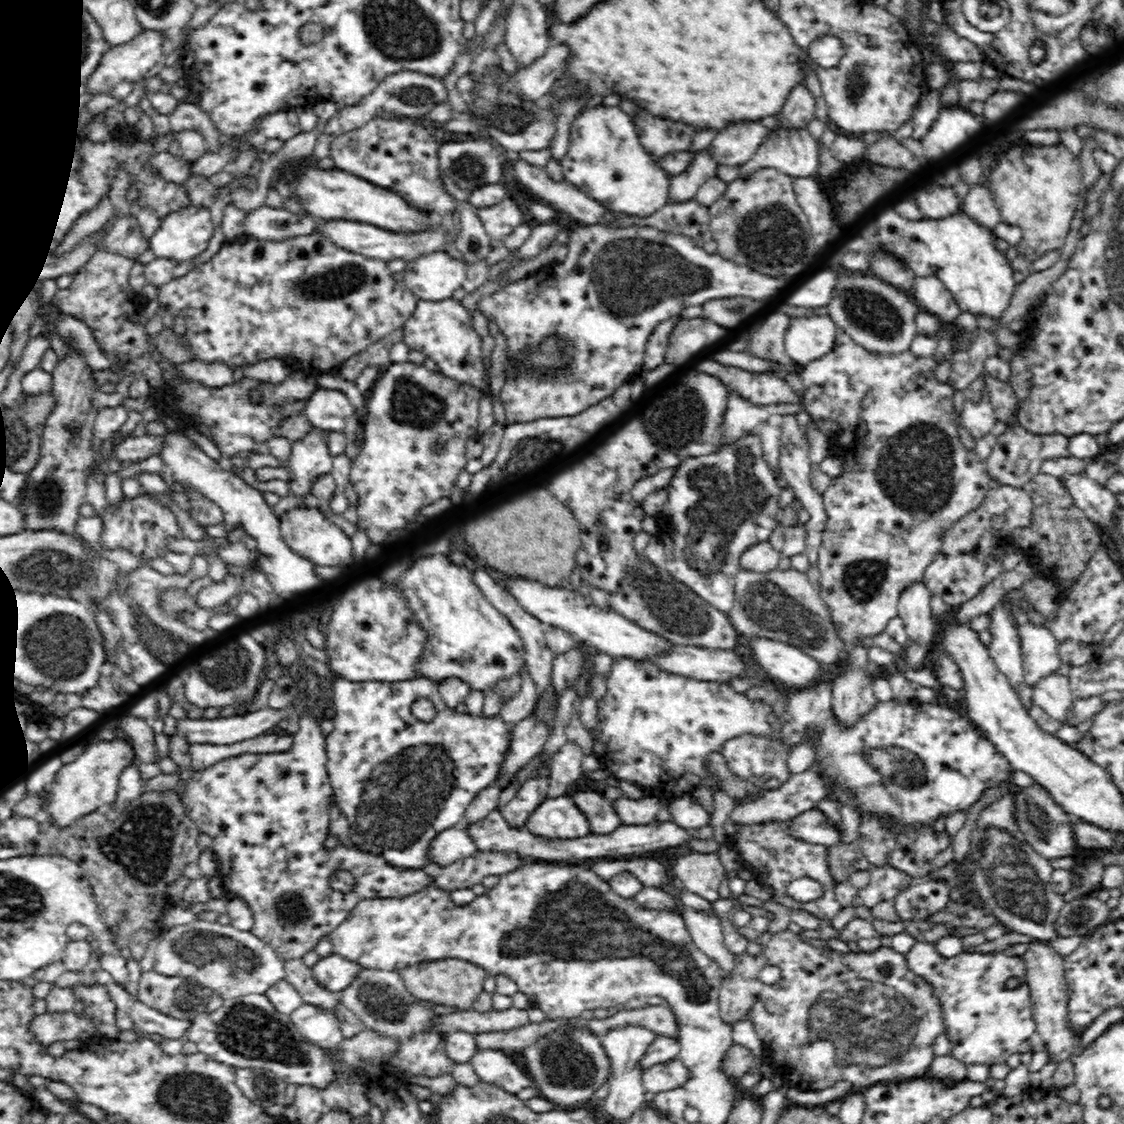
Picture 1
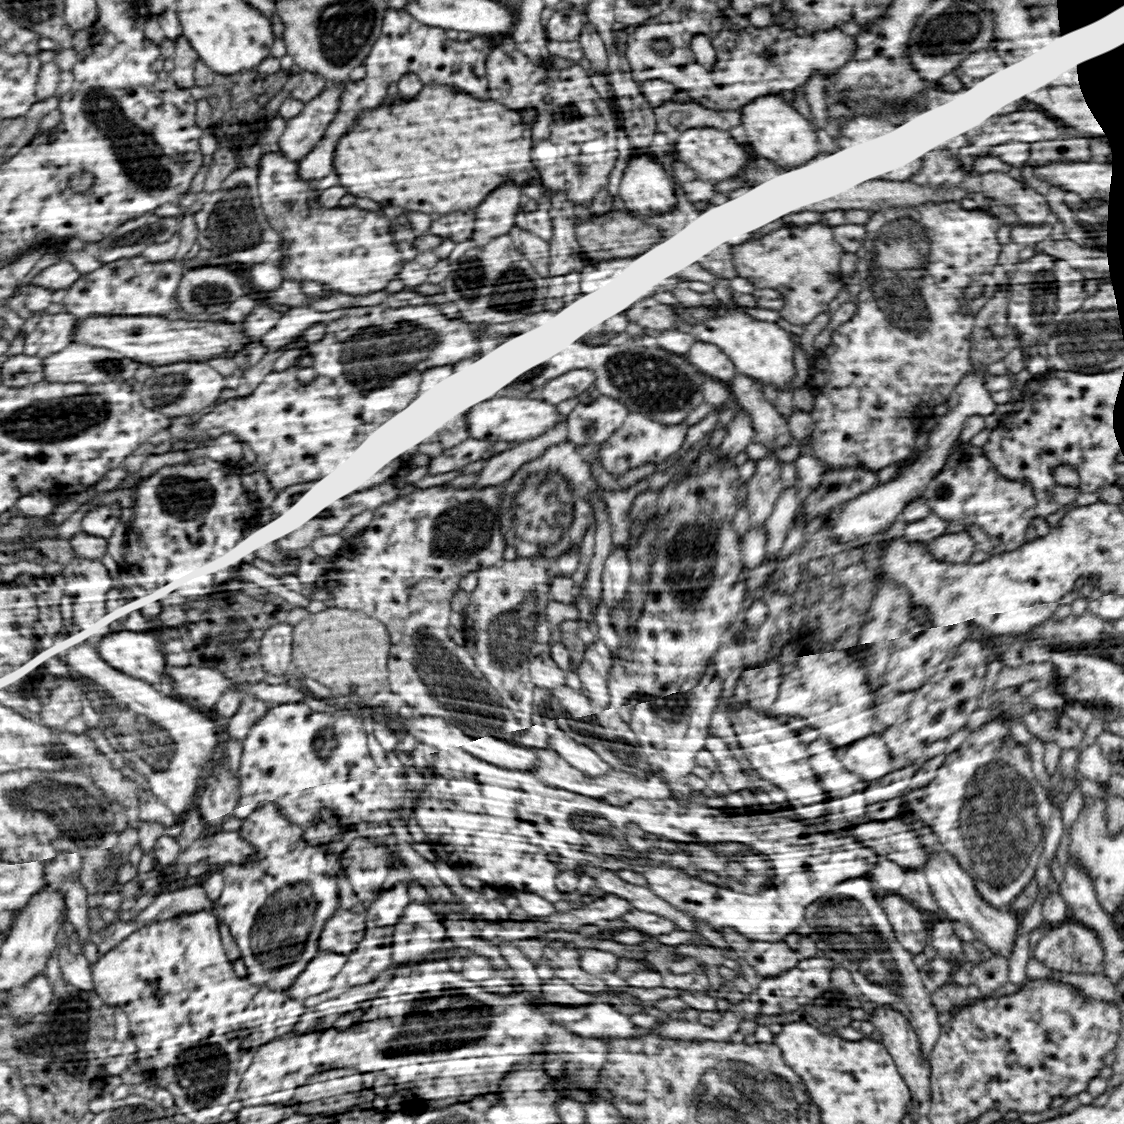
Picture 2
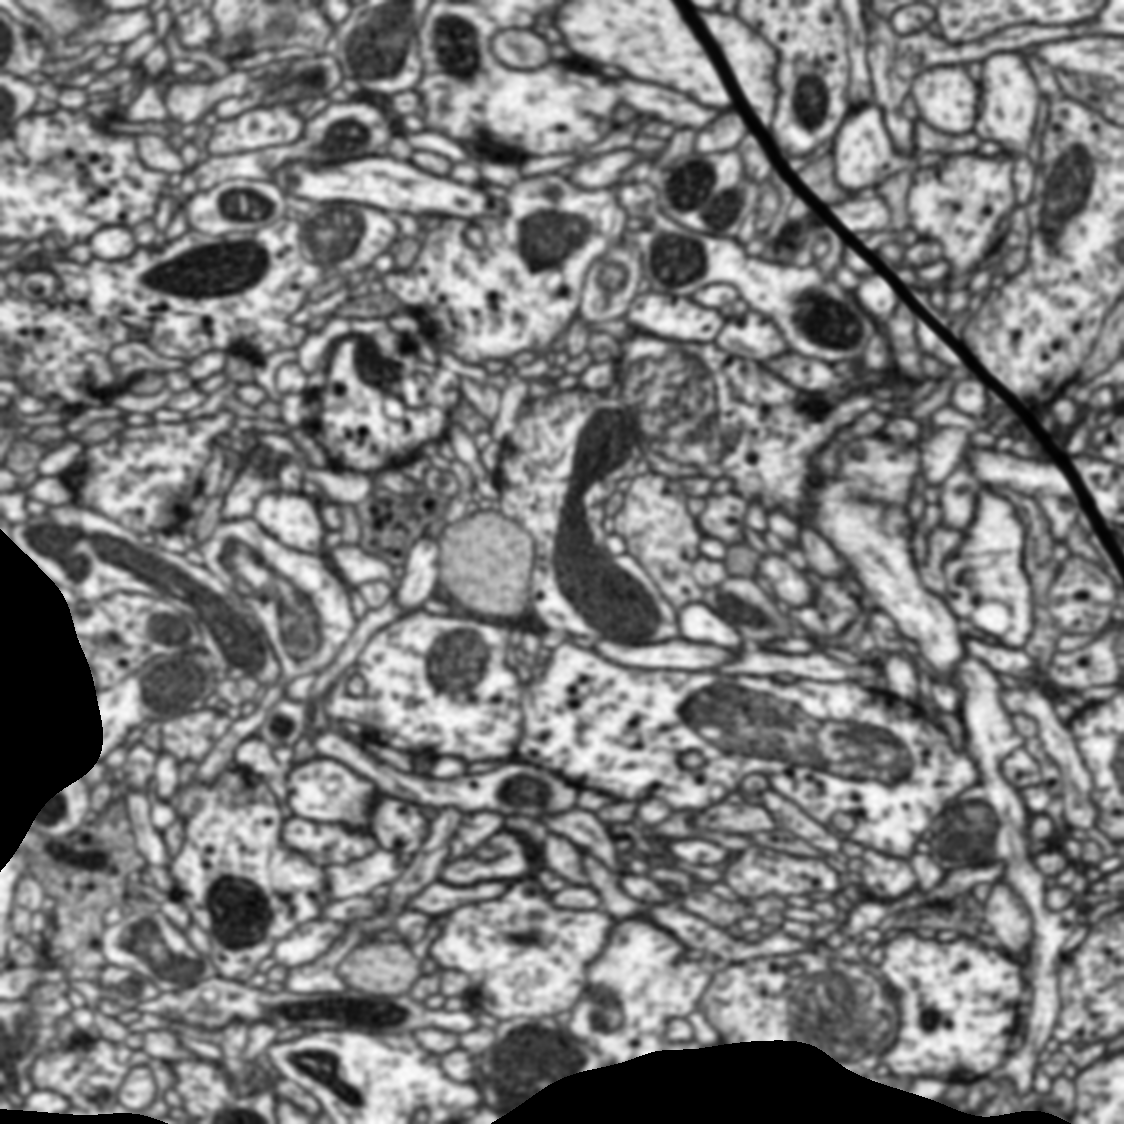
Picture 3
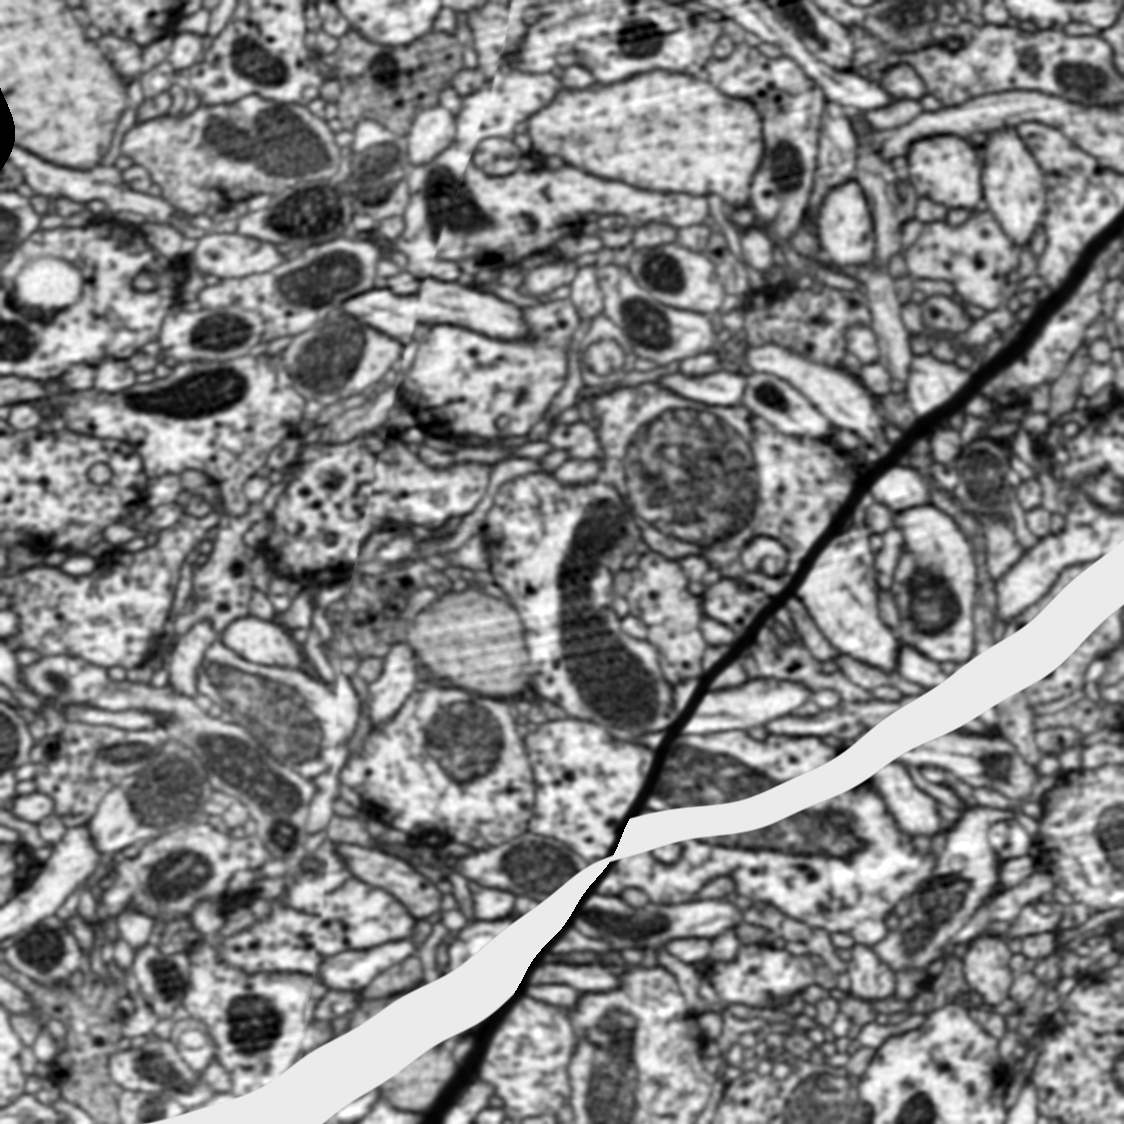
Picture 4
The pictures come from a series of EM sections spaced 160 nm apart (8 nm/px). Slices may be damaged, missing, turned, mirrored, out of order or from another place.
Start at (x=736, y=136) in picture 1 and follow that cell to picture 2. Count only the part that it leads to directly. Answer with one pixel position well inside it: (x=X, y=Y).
(x=459, y=227)

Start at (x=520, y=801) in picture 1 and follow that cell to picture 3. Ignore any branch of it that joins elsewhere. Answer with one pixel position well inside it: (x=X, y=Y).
(x=477, y=828)

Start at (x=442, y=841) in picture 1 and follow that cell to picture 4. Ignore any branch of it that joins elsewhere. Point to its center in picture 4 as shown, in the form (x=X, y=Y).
(x=352, y=970)

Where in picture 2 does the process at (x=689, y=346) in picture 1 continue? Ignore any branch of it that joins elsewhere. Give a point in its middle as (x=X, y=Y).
(x=497, y=419)

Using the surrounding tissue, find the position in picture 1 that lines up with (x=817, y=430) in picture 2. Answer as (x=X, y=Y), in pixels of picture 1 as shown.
(x=1027, y=398)

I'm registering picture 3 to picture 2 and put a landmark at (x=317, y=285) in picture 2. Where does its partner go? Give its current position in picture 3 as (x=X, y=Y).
(x=485, y=124)

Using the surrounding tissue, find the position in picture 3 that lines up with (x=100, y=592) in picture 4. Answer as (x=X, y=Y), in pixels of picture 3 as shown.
(x=134, y=472)

